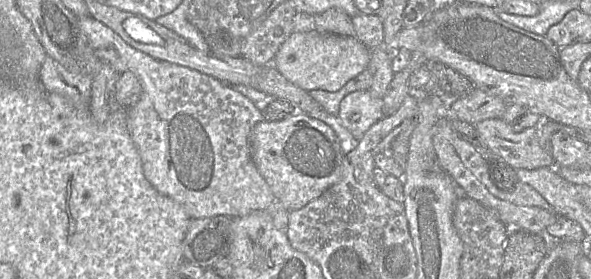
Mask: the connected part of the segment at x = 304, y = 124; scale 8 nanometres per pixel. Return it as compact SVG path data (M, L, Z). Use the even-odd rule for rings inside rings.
M302 112L284 120L256 124L250 135L250 148L260 175L288 211L305 207L336 183L346 156L333 129Z

